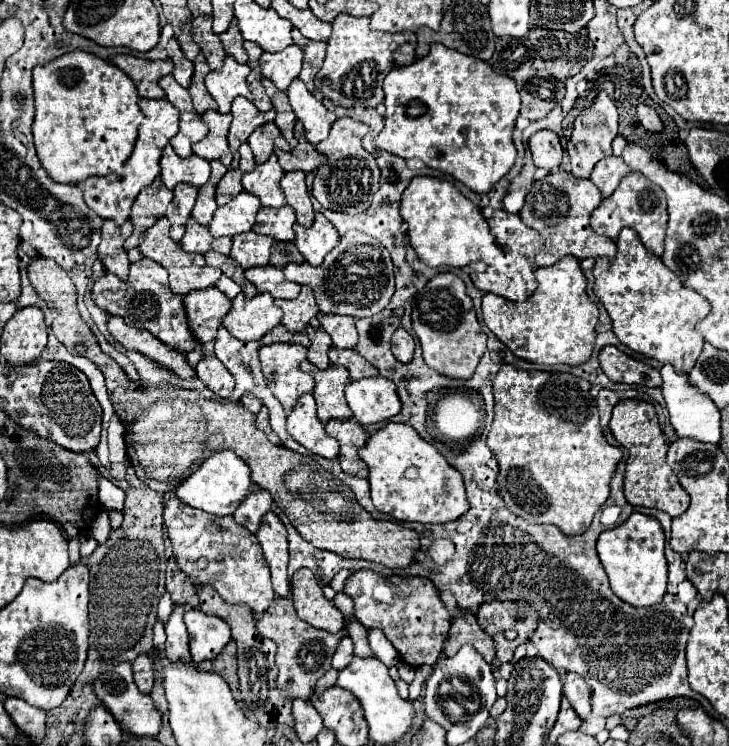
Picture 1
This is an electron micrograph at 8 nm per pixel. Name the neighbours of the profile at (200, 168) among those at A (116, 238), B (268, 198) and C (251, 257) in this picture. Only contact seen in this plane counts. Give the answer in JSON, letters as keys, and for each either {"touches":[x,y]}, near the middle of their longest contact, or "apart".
{"A":"apart","B":"apart","C":"apart"}

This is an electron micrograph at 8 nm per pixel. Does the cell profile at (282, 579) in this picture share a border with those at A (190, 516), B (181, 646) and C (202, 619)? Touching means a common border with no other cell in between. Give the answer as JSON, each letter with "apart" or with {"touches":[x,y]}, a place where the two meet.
{"A":{"touches":[268,564]},"B":"apart","C":"apart"}

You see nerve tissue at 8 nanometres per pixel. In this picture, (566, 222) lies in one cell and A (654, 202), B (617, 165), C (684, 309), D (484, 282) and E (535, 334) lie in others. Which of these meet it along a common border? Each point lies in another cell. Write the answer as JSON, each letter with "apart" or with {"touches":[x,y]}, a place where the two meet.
{"A":{"touches":[593,229]},"B":{"touches":[596,187]},"C":{"touches":[610,256]},"D":{"touches":[537,232]},"E":{"touches":[558,260]}}

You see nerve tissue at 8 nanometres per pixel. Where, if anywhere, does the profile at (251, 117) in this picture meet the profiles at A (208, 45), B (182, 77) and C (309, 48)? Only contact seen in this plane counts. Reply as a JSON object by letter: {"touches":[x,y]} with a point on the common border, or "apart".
{"A":"apart","B":"apart","C":"apart"}

